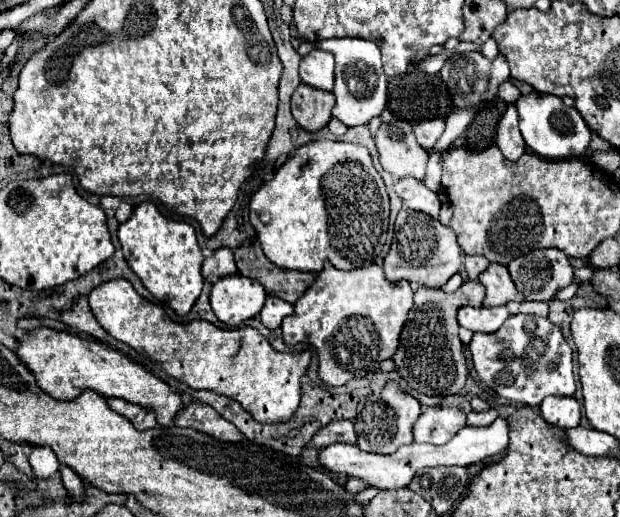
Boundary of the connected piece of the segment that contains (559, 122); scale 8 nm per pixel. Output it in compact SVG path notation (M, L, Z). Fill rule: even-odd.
M539 92L519 96L515 106L519 112L519 128L521 128L523 140L527 142L531 152L535 152L543 158L551 158L551 160L583 156L583 152L587 150L589 140L591 140L591 130L575 108L565 106L563 100L557 96L539 94Z

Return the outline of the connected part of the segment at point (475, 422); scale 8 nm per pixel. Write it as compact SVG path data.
M491 406L491 408L485 410L485 412L469 412L469 414L467 414L467 424L469 424L469 426L491 426L497 416L499 416L497 410Z

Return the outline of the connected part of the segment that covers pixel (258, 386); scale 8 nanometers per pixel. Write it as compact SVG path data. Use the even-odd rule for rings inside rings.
M111 280L97 286L89 294L89 308L113 338L129 344L137 352L145 352L151 360L159 362L169 376L193 390L211 390L237 400L255 422L289 422L299 408L301 376L305 376L311 362L309 350L299 354L275 352L271 344L249 326L221 330L205 320L177 324L167 318L161 306L141 298L127 280Z

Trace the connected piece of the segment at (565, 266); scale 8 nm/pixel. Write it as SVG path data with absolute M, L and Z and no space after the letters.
M557 248L533 250L509 262L509 274L525 300L549 302L557 290L573 282L573 268Z

